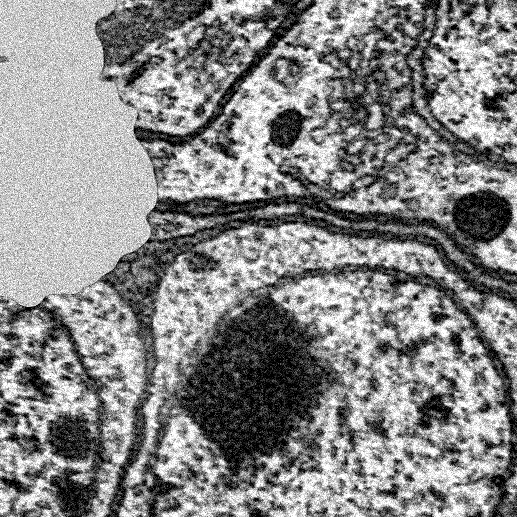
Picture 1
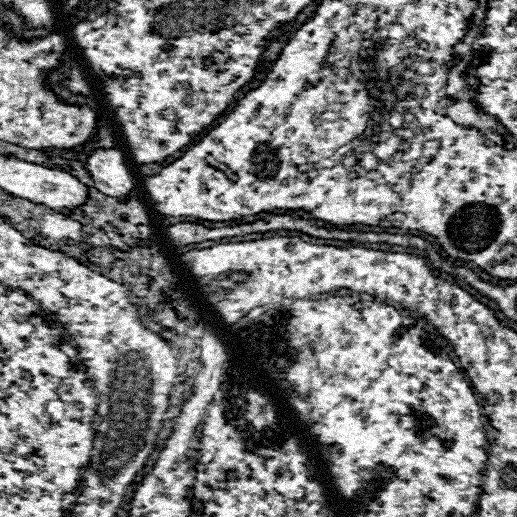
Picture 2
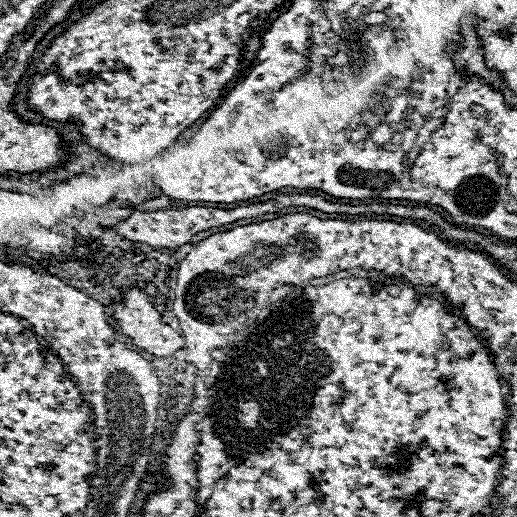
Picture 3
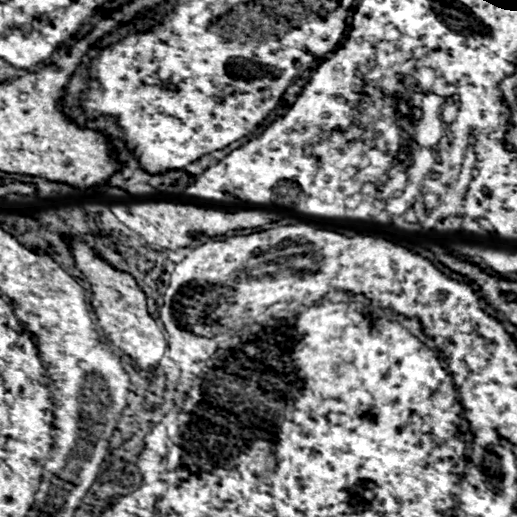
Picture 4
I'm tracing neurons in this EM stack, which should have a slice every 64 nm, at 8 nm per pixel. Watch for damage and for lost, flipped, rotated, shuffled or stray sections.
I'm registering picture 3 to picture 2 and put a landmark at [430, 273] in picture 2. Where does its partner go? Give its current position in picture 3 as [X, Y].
[441, 240]

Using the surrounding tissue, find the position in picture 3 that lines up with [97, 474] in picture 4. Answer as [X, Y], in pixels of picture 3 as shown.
[139, 484]

